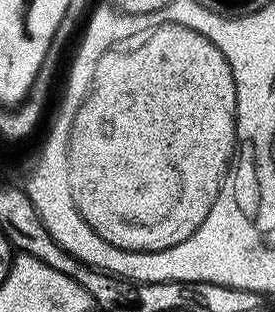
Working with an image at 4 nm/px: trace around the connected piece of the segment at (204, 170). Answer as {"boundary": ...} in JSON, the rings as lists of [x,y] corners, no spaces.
{"boundary":[[[166,23],[157,25],[157,29],[145,29],[145,33],[137,33],[115,47],[110,47],[97,61],[97,69],[93,73],[93,81],[85,101],[80,105],[71,126],[71,136],[67,146],[67,168],[69,169],[69,189],[81,217],[109,245],[122,251],[164,251],[173,245],[181,245],[209,217],[209,209],[213,209],[213,201],[217,201],[223,178],[227,176],[227,168],[233,162],[237,150],[235,141],[235,102],[237,89],[233,81],[233,73],[229,69],[229,61],[201,33],[189,29],[185,25]]]}

